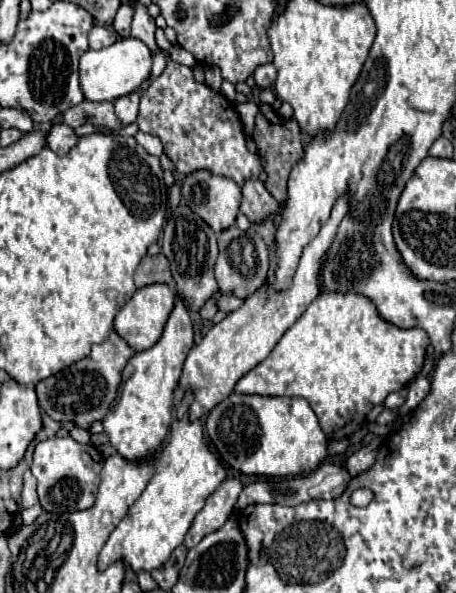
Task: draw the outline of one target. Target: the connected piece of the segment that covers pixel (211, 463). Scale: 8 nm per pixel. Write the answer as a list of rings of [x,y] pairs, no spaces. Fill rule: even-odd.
[[[184,415],[182,419],[174,417],[168,441],[158,455],[156,475],[152,475],[142,495],[130,505],[126,517],[110,533],[98,557],[98,569],[104,571],[116,561],[122,561],[134,573],[150,573],[154,569],[160,569],[170,559],[172,551],[184,541],[184,535],[190,529],[196,513],[204,507],[204,501],[224,479],[226,469],[206,447],[202,423],[188,423],[188,415]]]

